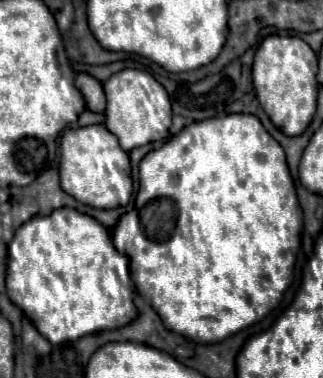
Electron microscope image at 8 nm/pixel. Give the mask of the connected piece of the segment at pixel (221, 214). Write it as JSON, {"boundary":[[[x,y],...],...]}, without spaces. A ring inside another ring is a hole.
{"boundary":[[[234,113],[186,127],[140,161],[136,211],[120,217],[112,241],[118,253],[128,257],[138,293],[154,307],[164,327],[194,343],[210,345],[238,333],[244,325],[254,325],[280,303],[292,279],[300,233],[302,209],[284,149],[256,115]],[[248,275],[258,275],[260,283],[248,283]]]}

